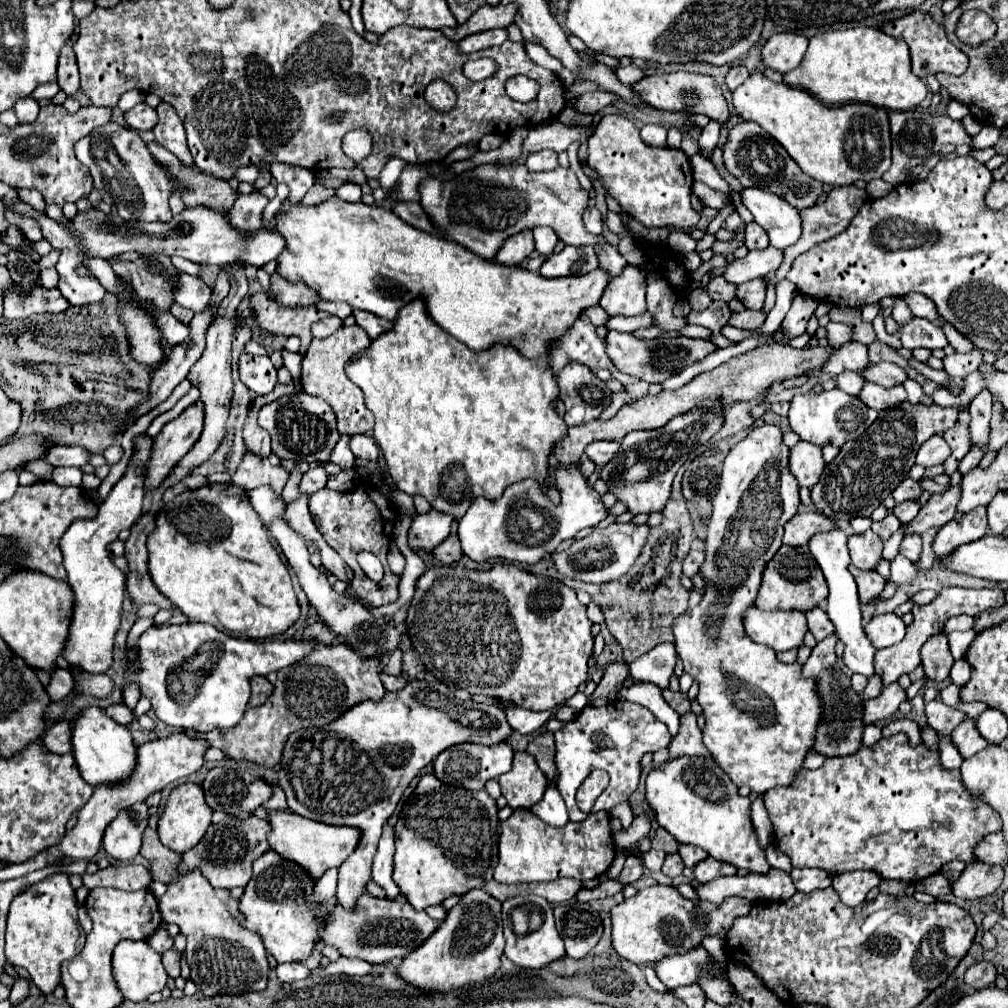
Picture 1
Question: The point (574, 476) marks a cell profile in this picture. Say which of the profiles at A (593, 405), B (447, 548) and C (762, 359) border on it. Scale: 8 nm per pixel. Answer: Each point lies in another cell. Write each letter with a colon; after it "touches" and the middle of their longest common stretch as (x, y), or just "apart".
A: apart
B: touches (460, 543)
C: touches (568, 462)

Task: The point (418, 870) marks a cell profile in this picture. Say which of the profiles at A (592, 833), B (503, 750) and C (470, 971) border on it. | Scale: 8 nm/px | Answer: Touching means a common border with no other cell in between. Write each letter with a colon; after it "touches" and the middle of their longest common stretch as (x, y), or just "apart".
A: touches (497, 849)
B: touches (454, 785)
C: touches (470, 889)

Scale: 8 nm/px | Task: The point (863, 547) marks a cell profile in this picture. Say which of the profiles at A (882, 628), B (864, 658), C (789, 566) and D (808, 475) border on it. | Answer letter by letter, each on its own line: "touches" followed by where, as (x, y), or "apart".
A: apart
B: touches (848, 550)
C: apart
D: apart

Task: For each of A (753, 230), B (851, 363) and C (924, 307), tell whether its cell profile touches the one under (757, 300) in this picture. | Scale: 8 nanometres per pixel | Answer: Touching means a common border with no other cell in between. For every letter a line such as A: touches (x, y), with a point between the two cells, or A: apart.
A: apart
B: apart
C: apart

